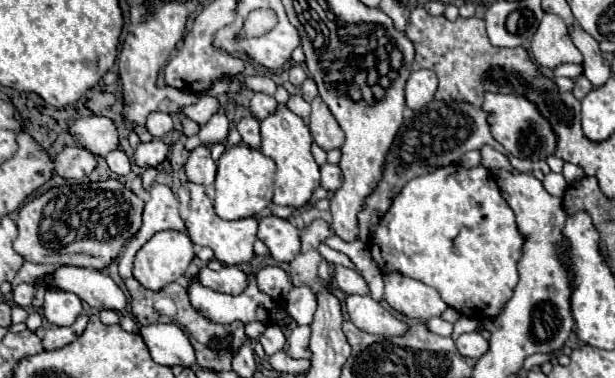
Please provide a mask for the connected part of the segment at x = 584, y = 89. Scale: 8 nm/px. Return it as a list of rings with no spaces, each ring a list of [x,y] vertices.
[[[581,75],[581,77],[575,81],[575,87],[571,89],[571,93],[573,93],[577,99],[583,99],[591,89],[593,89],[593,85],[587,81],[587,77]]]

